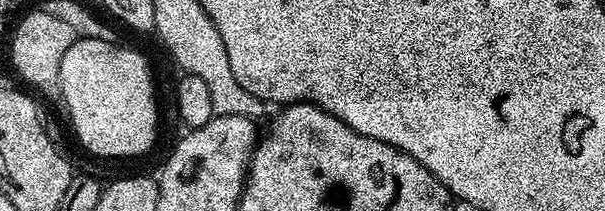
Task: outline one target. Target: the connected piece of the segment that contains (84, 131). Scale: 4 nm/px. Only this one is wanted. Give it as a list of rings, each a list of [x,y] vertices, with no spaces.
[[[79,38],[64,52],[64,60],[60,64],[60,98],[66,101],[66,110],[70,113],[70,122],[74,125],[74,134],[78,142],[90,154],[98,158],[138,158],[146,154],[154,146],[158,138],[158,102],[154,99],[154,78],[150,75],[150,66],[146,58],[138,50],[129,50],[126,44],[105,43],[103,40]]]

